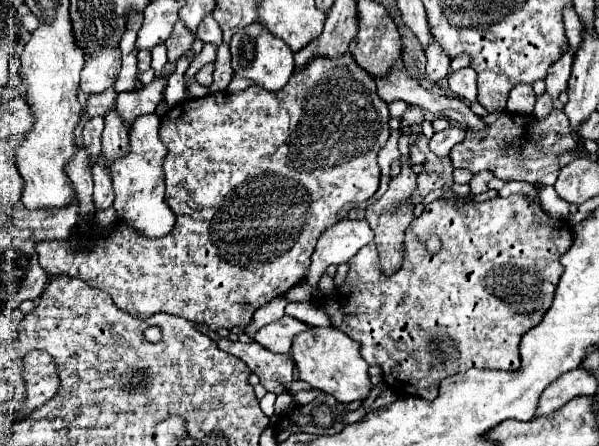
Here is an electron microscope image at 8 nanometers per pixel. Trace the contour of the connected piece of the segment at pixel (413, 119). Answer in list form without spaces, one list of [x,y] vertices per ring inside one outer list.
[[[408,107],[408,111],[404,113],[404,117],[402,117],[402,125],[416,125],[416,123],[420,123],[424,117],[422,117],[422,109],[418,109],[418,107]]]

